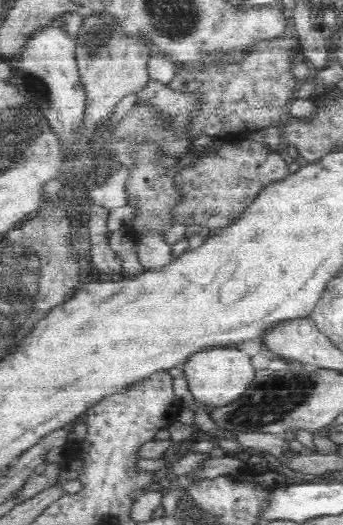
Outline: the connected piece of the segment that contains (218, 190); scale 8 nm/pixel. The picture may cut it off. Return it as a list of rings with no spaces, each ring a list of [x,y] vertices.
[[[243,140],[238,144],[223,144],[222,146],[217,146],[216,150],[211,151],[210,149],[205,149],[205,153],[201,154],[194,162],[189,166],[180,169],[180,173],[175,175],[177,190],[182,193],[182,201],[178,204],[178,211],[175,213],[175,220],[179,220],[180,223],[187,225],[195,225],[195,223],[201,223],[201,225],[207,225],[211,229],[219,229],[229,226],[233,221],[235,221],[243,212],[247,211],[247,207],[253,203],[257,198],[260,191],[267,187],[270,183],[285,179],[289,175],[289,168],[287,163],[283,160],[281,153],[278,151],[272,151],[266,143],[256,143],[255,141]]]

